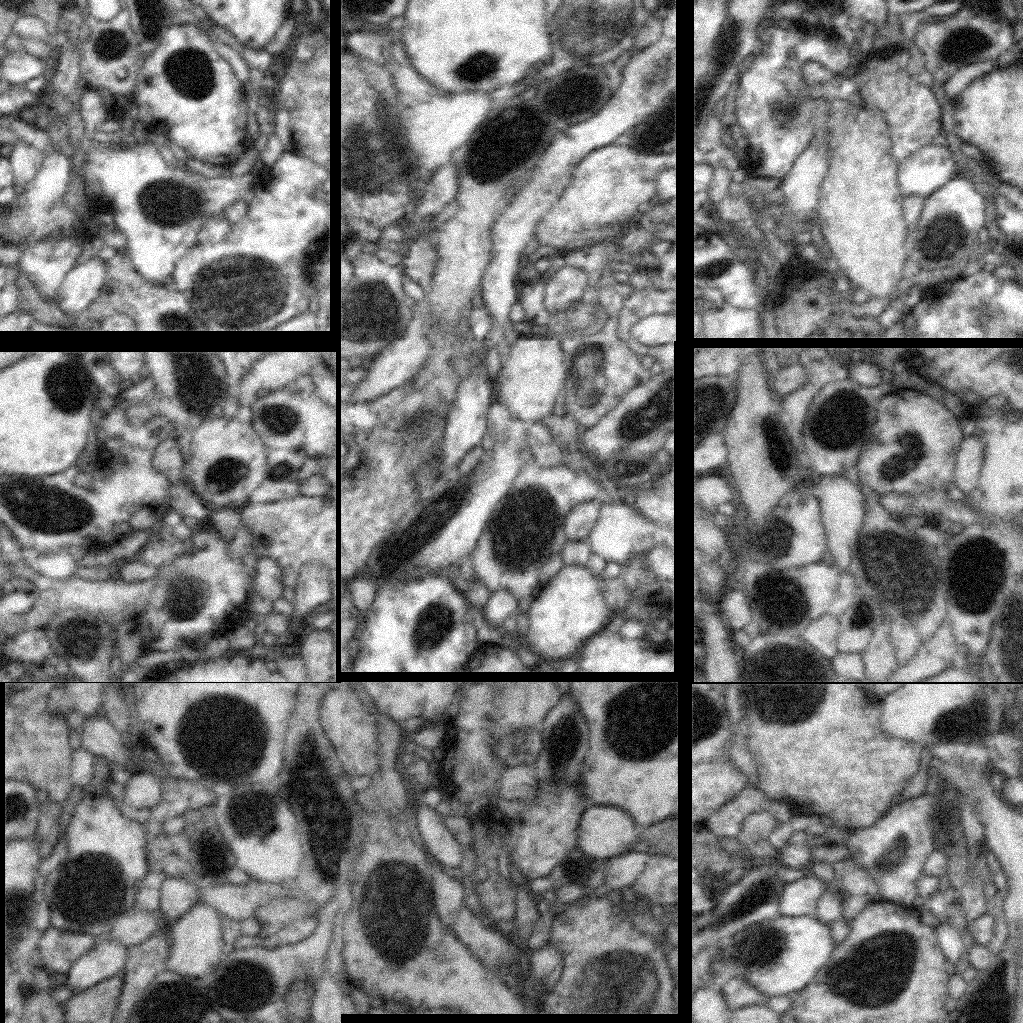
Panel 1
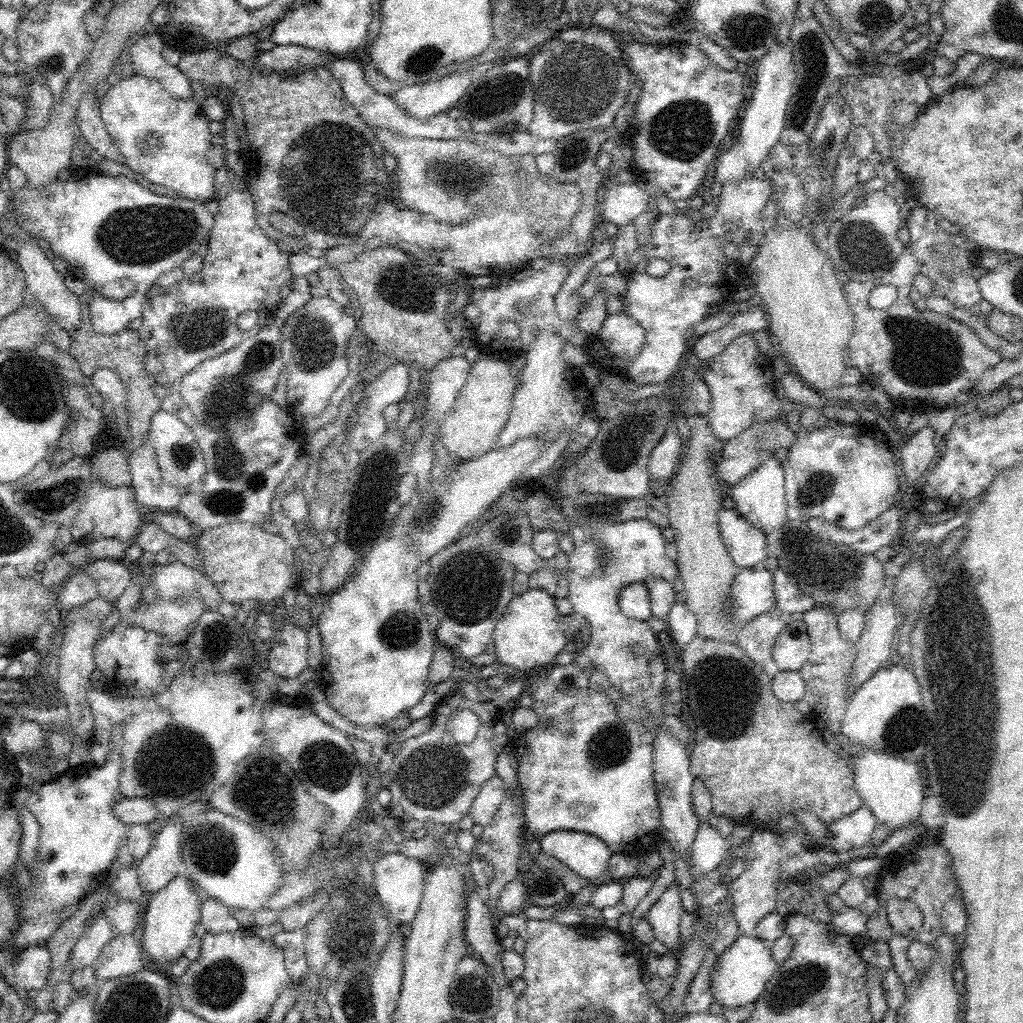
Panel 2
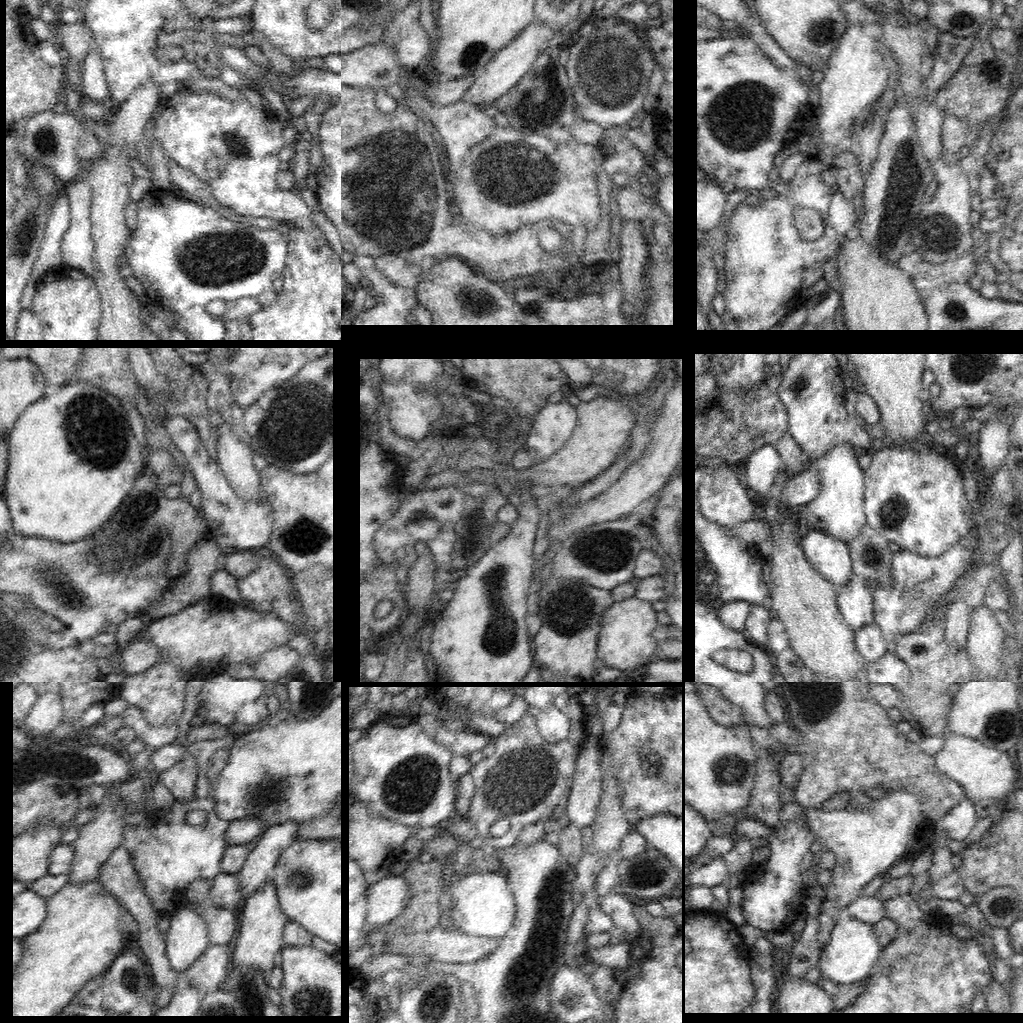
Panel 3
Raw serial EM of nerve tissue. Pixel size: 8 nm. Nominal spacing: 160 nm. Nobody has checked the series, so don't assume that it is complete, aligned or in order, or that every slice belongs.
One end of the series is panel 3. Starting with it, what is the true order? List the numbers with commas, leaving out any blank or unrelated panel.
3, 2, 1

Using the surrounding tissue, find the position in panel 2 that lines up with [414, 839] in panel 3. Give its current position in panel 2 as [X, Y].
[332, 817]

